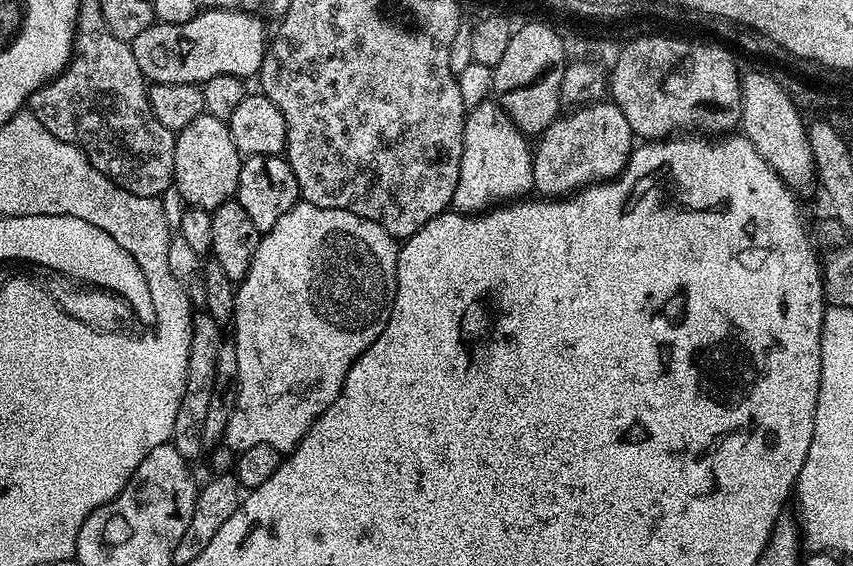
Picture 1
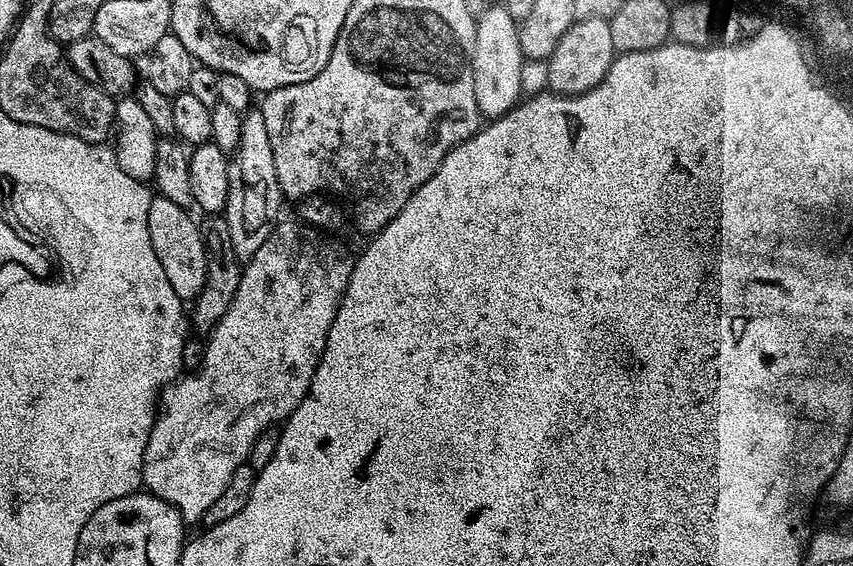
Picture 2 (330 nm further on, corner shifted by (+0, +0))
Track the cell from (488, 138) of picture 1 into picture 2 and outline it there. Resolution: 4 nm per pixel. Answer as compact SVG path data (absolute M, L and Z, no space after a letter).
M507 7L488 8L479 13L476 22L476 49L474 50L474 98L478 98L478 110L481 117L499 118L505 116L510 109L516 107L522 99L522 66L525 62L524 51L520 45L520 29L518 22L512 17Z

